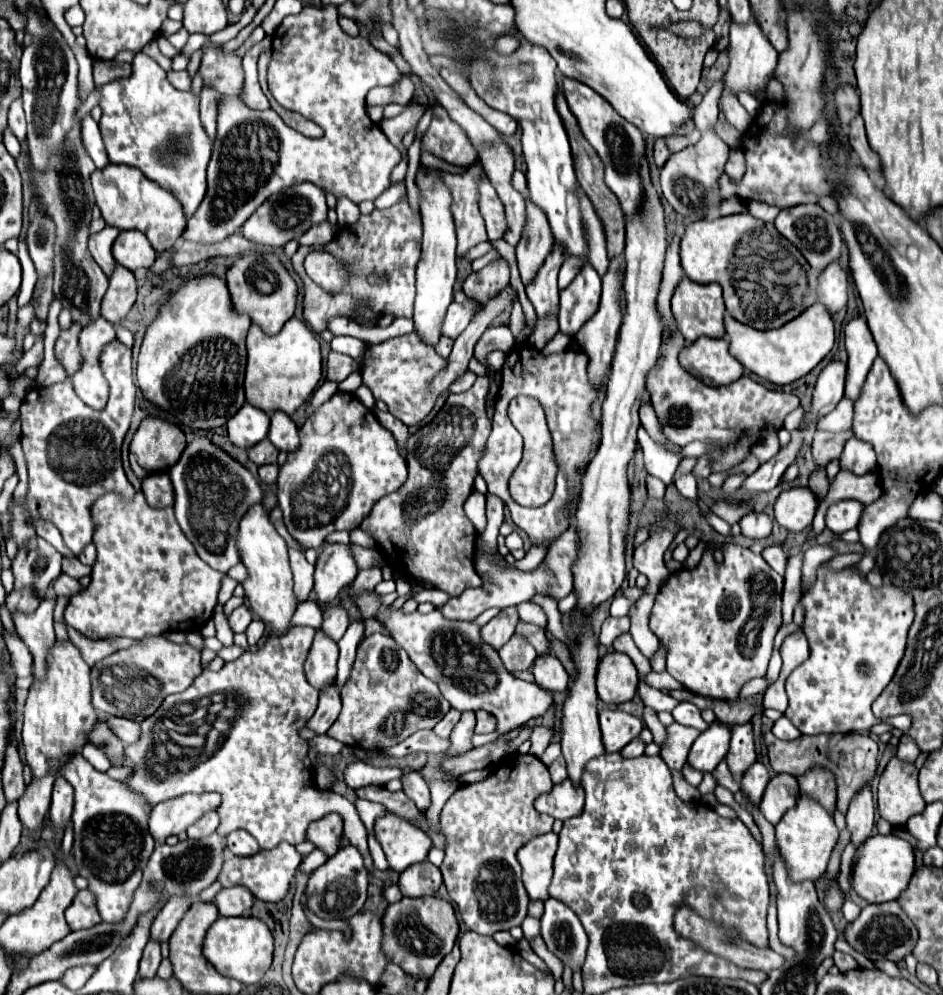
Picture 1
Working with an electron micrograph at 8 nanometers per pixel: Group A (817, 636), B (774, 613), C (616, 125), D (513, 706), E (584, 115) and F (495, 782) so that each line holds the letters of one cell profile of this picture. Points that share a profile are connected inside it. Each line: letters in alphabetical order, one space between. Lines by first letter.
A
B
C E
D
F

